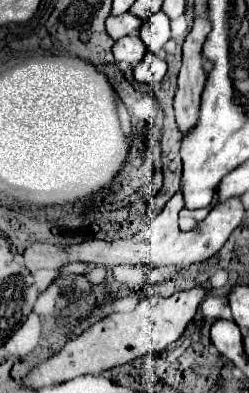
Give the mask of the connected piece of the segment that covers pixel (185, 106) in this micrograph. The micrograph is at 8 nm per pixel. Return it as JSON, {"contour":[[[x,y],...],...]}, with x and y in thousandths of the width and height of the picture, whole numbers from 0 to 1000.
{"contour":[[[783,41],[775,76],[759,81],[735,112],[735,168],[719,183],[711,239],[703,239],[703,305],[735,346],[799,305],[807,234],[831,204],[831,183],[815,178],[807,117],[839,81],[847,81],[839,51],[823,41]]]}

